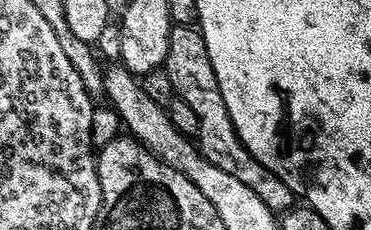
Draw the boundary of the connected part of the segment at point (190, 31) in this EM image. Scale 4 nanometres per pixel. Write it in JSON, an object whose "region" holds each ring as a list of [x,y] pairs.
{"region":[[[173,26],[167,41],[167,57],[163,69],[167,77],[171,77],[174,96],[182,99],[195,113],[195,139],[201,154],[210,163],[219,165],[219,169],[224,169],[231,173],[231,177],[247,185],[247,189],[251,189],[251,193],[255,193],[255,197],[259,197],[259,201],[263,201],[263,205],[267,205],[267,209],[274,213],[287,211],[294,206],[292,189],[283,185],[283,181],[279,181],[279,177],[271,173],[267,165],[263,165],[242,145],[227,113],[227,101],[223,101],[223,93],[219,93],[219,81],[215,77],[215,69],[211,69],[211,57],[207,57],[207,45],[196,26]]]}

